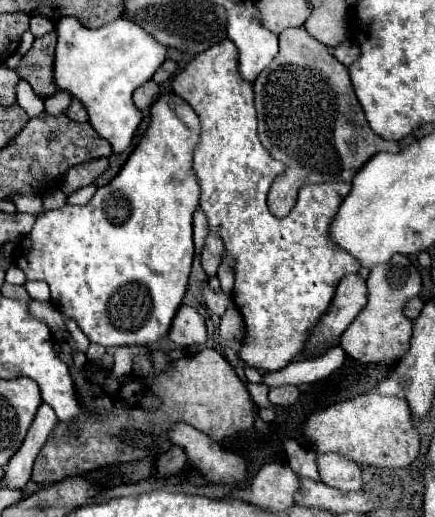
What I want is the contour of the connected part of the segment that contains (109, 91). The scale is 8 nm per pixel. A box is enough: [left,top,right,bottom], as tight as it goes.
[54,16,166,152]

